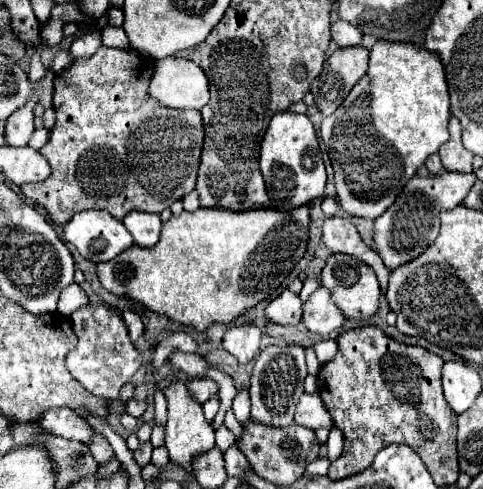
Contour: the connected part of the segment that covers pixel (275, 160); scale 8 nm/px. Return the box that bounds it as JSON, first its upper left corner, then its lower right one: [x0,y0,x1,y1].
[260,112,325,212]

